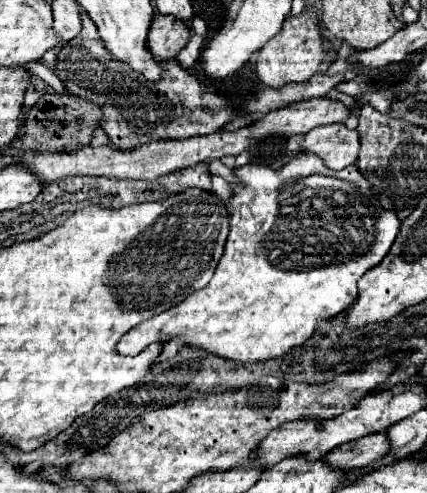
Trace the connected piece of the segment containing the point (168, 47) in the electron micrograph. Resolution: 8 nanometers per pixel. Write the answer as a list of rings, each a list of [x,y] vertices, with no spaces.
[[[156,14],[150,26],[148,44],[150,50],[158,56],[158,60],[168,60],[176,56],[192,38],[192,28],[170,16],[170,14]]]

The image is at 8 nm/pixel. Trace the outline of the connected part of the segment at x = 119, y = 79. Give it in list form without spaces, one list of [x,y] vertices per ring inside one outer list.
[[[66,56],[58,58],[56,74],[68,92],[82,98],[92,98],[96,104],[104,106],[102,128],[110,136],[112,146],[118,150],[132,150],[138,144],[146,144],[152,140],[210,134],[222,128],[230,120],[230,112],[234,110],[234,106],[226,98],[206,92],[202,84],[178,64],[176,58],[166,62],[162,80],[154,84],[142,80],[142,76],[134,76],[134,72],[126,68],[126,64],[118,64],[116,60],[74,60]]]

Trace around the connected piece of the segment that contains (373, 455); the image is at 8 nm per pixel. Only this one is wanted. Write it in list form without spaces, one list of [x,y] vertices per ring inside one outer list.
[[[376,432],[370,436],[364,436],[362,440],[352,440],[350,444],[342,444],[334,448],[334,452],[326,454],[324,460],[338,468],[362,468],[372,462],[382,460],[390,452],[390,440],[386,432]]]

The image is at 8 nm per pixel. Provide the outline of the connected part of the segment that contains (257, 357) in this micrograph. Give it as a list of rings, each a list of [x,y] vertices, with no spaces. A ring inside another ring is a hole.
[[[300,150],[280,168],[250,162],[246,166],[232,168],[232,172],[238,182],[232,184],[232,196],[228,200],[232,208],[230,236],[210,284],[190,294],[170,310],[154,314],[154,318],[134,326],[118,342],[118,352],[134,356],[156,340],[168,342],[178,336],[190,346],[202,346],[212,354],[238,362],[262,362],[282,356],[312,338],[320,322],[330,320],[352,306],[358,296],[356,284],[360,276],[382,262],[400,232],[402,220],[394,210],[382,208],[378,194],[374,192],[372,180],[378,178],[374,170],[362,172],[356,164],[350,164],[344,170],[332,170],[320,156]],[[314,172],[348,180],[350,190],[312,190],[302,186],[298,178],[310,176]]]

